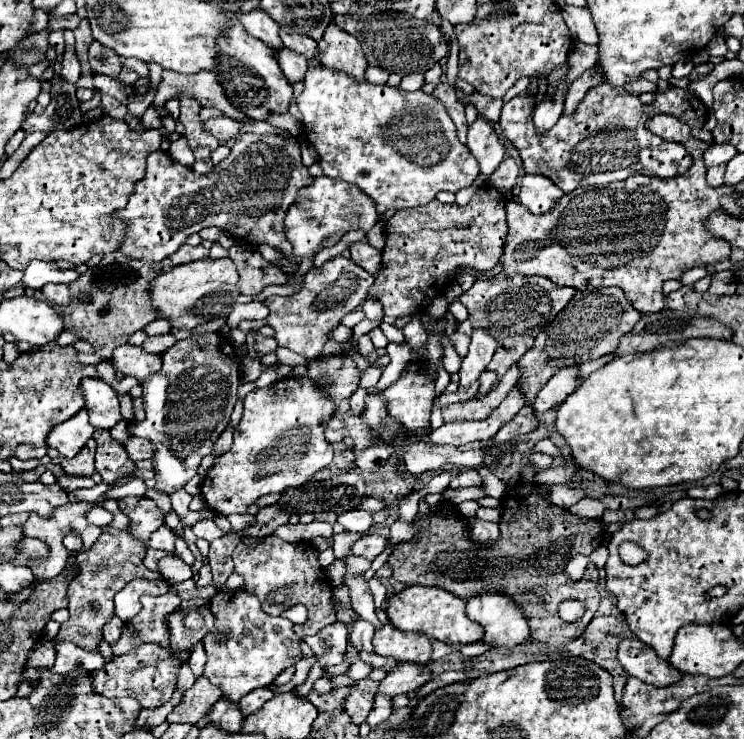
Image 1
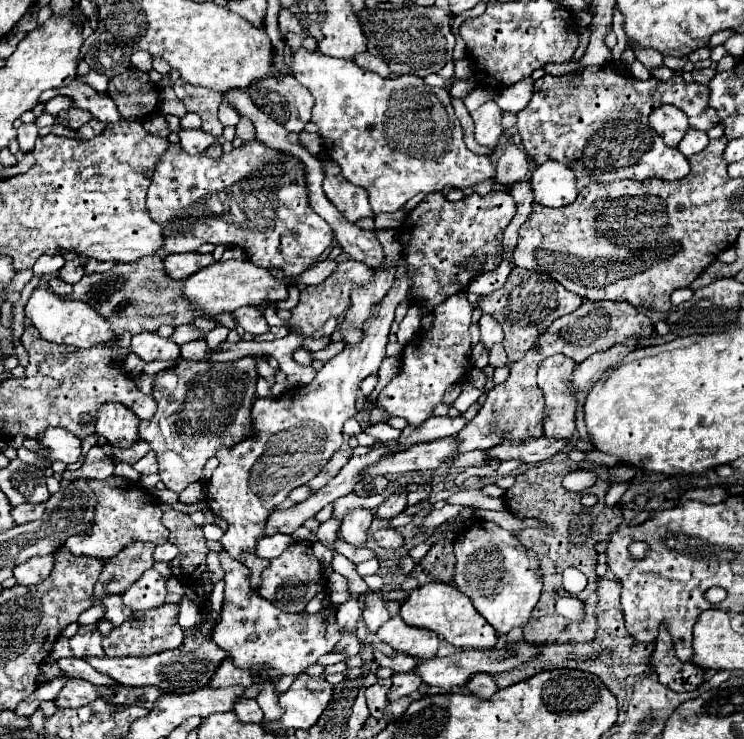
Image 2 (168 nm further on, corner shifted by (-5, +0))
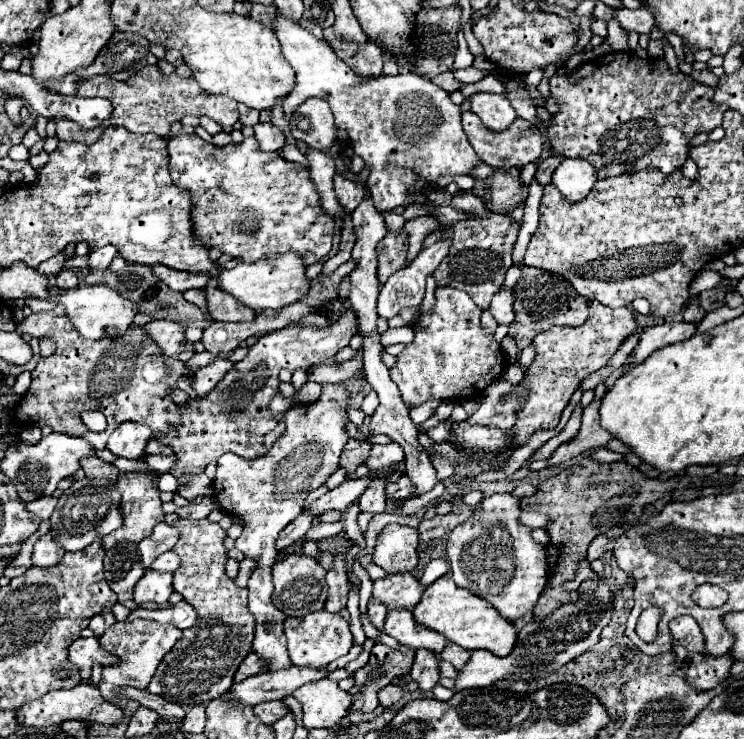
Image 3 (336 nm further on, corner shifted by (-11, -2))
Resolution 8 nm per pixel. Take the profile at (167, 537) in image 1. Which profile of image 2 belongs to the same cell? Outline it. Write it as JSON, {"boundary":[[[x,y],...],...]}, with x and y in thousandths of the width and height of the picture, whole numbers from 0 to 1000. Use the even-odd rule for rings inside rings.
{"boundary":[[[220,733],[220,736],[212,736],[210,744],[207,744],[207,755],[215,758],[215,760],[228,760],[234,758],[234,752],[239,750],[239,742],[228,733]]]}

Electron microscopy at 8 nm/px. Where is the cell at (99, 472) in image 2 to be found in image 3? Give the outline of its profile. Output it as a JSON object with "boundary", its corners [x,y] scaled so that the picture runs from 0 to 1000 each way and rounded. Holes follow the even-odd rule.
{"boundary":[[[113,617],[108,622],[110,636],[116,639],[116,647],[145,647],[145,650],[156,650],[159,647],[159,633],[148,625],[140,625],[129,617]]]}

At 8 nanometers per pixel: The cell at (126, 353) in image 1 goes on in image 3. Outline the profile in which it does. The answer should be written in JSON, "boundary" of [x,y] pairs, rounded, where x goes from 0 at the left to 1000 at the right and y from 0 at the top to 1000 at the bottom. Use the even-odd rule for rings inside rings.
{"boundary":[[[207,433],[191,444],[210,460],[220,482],[250,490],[263,479],[261,465],[247,457],[247,444],[231,433]]]}

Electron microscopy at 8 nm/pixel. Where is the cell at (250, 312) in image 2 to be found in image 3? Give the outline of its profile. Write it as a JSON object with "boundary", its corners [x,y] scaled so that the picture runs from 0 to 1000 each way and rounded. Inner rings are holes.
{"boundary":[[[277,384],[272,392],[277,401],[280,425],[285,433],[290,433],[290,436],[333,436],[333,433],[344,430],[339,417],[323,411],[315,401],[290,390],[290,384]]]}

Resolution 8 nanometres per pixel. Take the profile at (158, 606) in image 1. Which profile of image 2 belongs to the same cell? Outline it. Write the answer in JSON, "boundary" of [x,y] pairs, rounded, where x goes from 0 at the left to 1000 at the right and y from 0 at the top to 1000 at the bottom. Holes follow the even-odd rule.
{"boundary":[[[220,817],[204,825],[191,825],[188,831],[180,831],[172,836],[164,847],[153,850],[148,861],[137,863],[137,877],[142,888],[167,890],[167,888],[202,888],[220,880],[231,880],[245,874],[247,855],[239,844],[239,817]]]}

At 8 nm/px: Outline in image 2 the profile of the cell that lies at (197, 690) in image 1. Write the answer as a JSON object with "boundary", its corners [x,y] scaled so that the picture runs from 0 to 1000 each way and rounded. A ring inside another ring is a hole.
{"boundary":[[[306,890],[293,901],[293,907],[288,909],[288,915],[280,923],[280,931],[301,931],[301,928],[325,928],[333,931],[341,920],[336,917],[336,912],[325,912],[317,901],[312,901],[306,896]]]}

